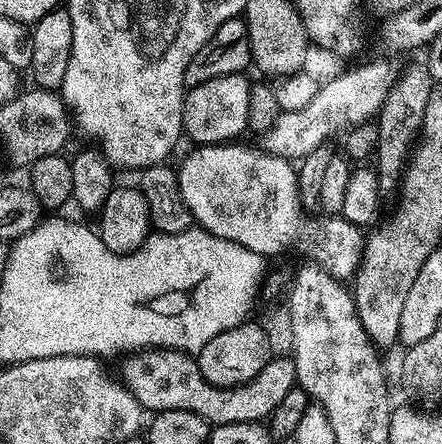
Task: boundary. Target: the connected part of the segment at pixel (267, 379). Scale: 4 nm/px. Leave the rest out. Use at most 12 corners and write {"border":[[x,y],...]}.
{"border":[[130,355],[121,378],[143,410],[211,426],[262,423],[296,388],[289,356],[215,389],[193,356]]}

